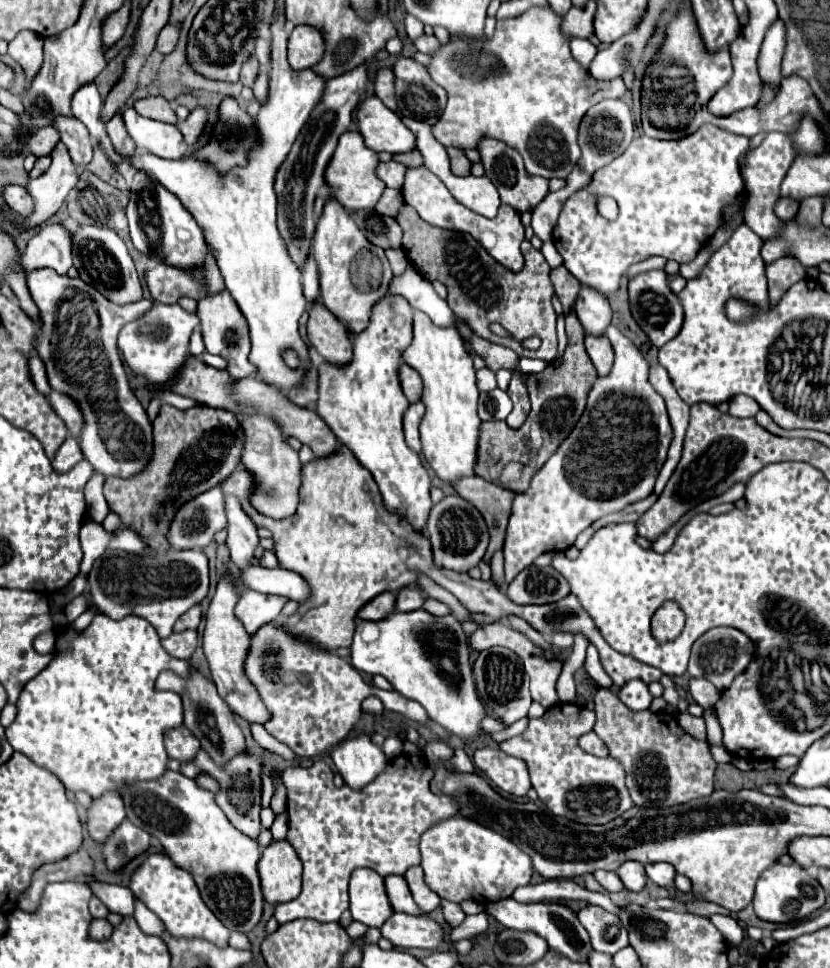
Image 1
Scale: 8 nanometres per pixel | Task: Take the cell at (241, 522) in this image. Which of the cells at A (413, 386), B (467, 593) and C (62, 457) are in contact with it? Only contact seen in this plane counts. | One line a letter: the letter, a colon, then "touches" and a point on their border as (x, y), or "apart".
A: apart
B: touches (243, 510)
C: apart

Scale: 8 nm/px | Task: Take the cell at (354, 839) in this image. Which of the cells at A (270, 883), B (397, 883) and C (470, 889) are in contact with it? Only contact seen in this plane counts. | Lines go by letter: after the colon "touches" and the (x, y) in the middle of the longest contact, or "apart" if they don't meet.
A: touches (301, 872)
B: touches (394, 873)
C: touches (426, 831)

